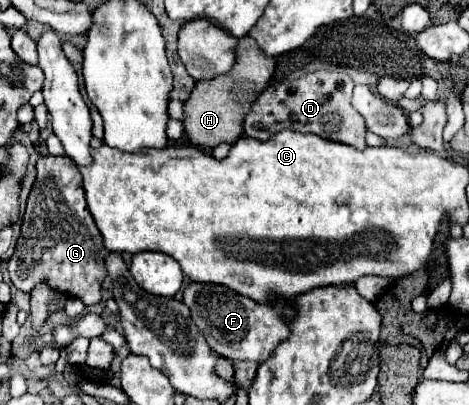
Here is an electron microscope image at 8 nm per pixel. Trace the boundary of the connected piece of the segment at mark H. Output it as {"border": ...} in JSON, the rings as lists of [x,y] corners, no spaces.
{"border":[[[245,35],[237,41],[235,47],[235,67],[227,75],[217,75],[215,79],[201,79],[195,83],[189,99],[183,103],[185,135],[197,147],[217,147],[219,143],[235,143],[243,133],[243,117],[249,113],[257,95],[265,89],[267,81],[273,75],[275,61],[257,47],[255,39]]]}

